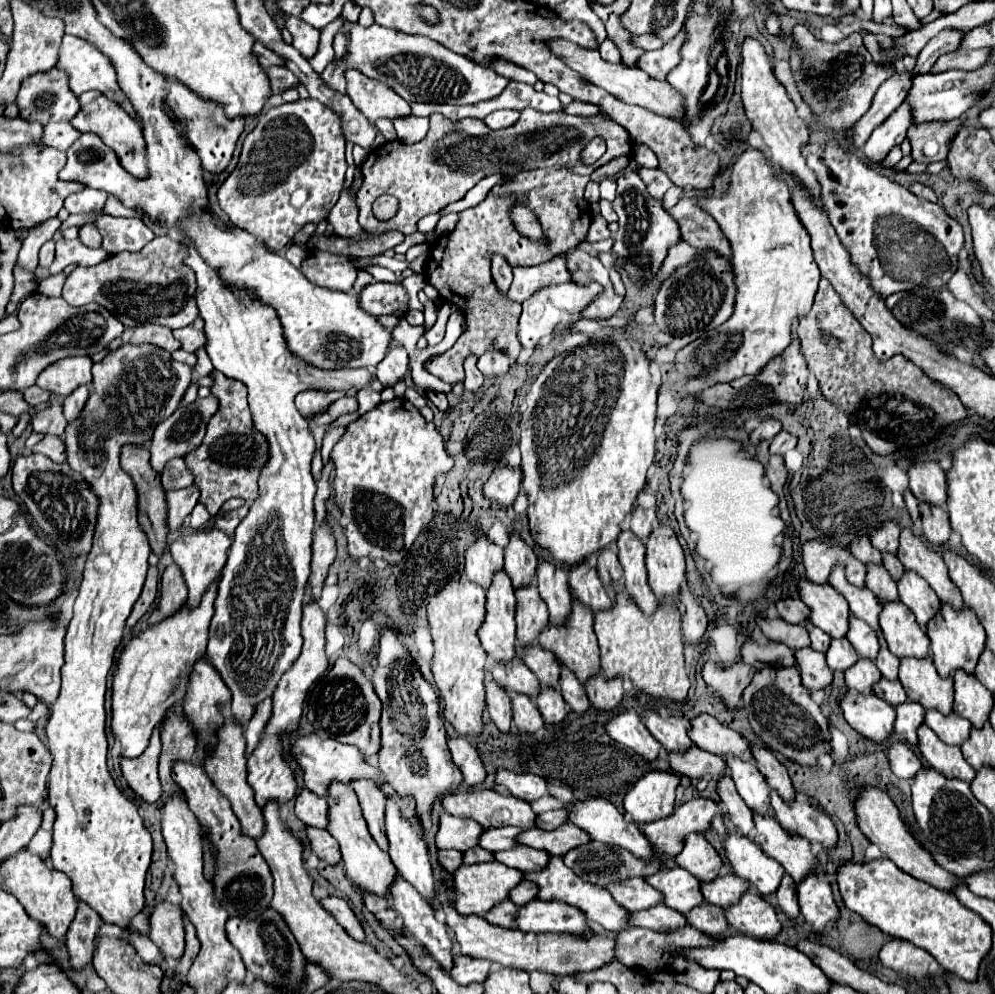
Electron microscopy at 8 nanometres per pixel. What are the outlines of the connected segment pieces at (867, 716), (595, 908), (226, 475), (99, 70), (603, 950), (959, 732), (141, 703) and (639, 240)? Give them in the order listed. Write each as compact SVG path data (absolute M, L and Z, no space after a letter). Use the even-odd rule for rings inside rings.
M847 691L841 697L841 709L847 723L871 741L887 741L893 733L895 709L875 693Z
M551 857L545 869L533 871L533 873L525 873L523 879L531 881L531 883L537 883L537 887L539 887L537 899L541 899L541 901L561 901L561 903L573 905L579 911L583 911L589 921L597 921L597 925L601 925L603 929L613 931L613 933L629 929L629 925L627 925L629 913L625 909L621 909L621 905L617 905L611 899L611 895L607 891L603 891L603 887L597 887L593 883L587 883L587 881L579 879L569 867L565 867L563 857Z
M219 371L213 373L213 379L215 385L211 387L211 393L219 397L219 411L209 421L203 443L185 459L195 475L195 485L201 491L199 501L211 515L217 515L221 505L231 497L243 497L247 503L255 501L259 495L257 479L269 457L269 445L267 439L253 427L251 411L247 405L247 387L235 379L221 375Z
M65 35L63 37L63 43L61 43L61 53L59 53L59 63L57 63L57 69L65 71L69 75L69 87L75 95L81 95L85 91L99 91L103 93L105 97L117 101L129 115L133 115L133 119L137 119L137 123L141 125L141 119L137 115L137 111L133 109L133 105L129 103L129 99L125 97L125 93L121 91L119 83L117 83L117 73L115 73L115 67L113 63L109 61L107 55L103 55L101 51L97 51L97 47L93 47L93 43L81 39L81 37L73 37L73 35Z
M449 899L443 901L445 909L445 923L453 929L455 939L461 945L461 953L469 957L487 959L493 963L499 963L503 967L519 969L519 971L543 971L553 975L575 975L575 973L587 973L595 971L599 967L605 967L613 961L617 961L615 955L615 937L609 935L593 935L591 939L583 939L581 935L557 935L557 933L525 933L519 929L505 929L487 923L479 915L459 915L455 907L449 905Z
M933 709L925 711L925 725L929 725L947 745L961 745L969 737L971 729L971 723L965 717L957 717L953 711L943 715L941 711Z
M217 583L205 591L201 603L193 607L193 611L189 611L189 605L185 603L177 615L165 619L163 623L147 625L139 635L133 635L127 645L123 645L119 663L113 671L111 687L111 733L121 741L121 757L139 757L147 749L151 733L165 717L167 709L185 697L189 671L207 651L209 621L213 617L215 599Z
M627 171L617 179L617 199L613 201L613 209L619 215L619 231L615 233L615 245L613 251L619 257L647 257L651 261L649 271L657 273L663 259L667 257L669 247L679 239L679 227L677 221L671 219L671 215L663 209L663 203L659 199L653 199L643 181L635 171Z

